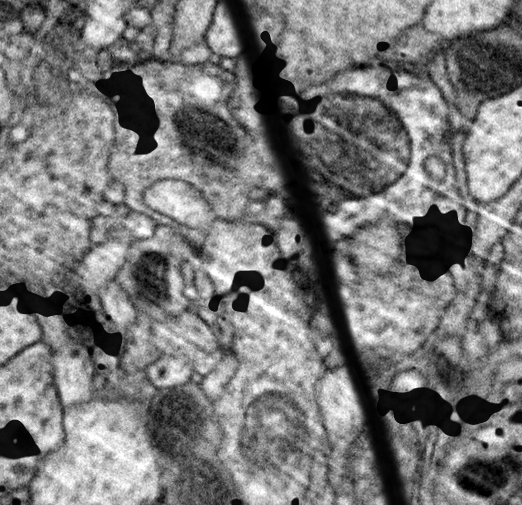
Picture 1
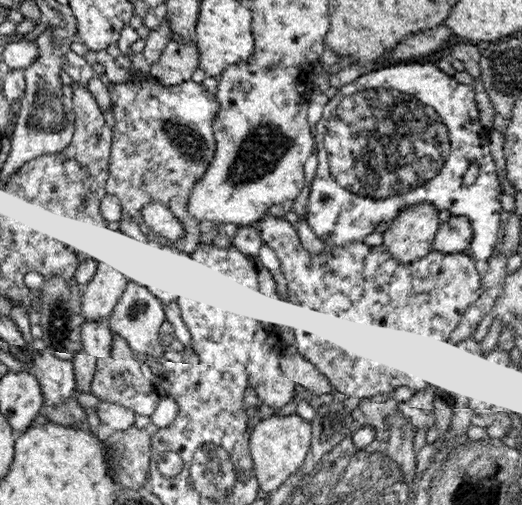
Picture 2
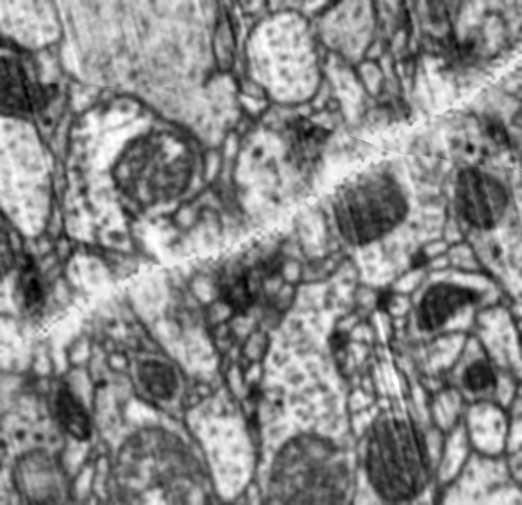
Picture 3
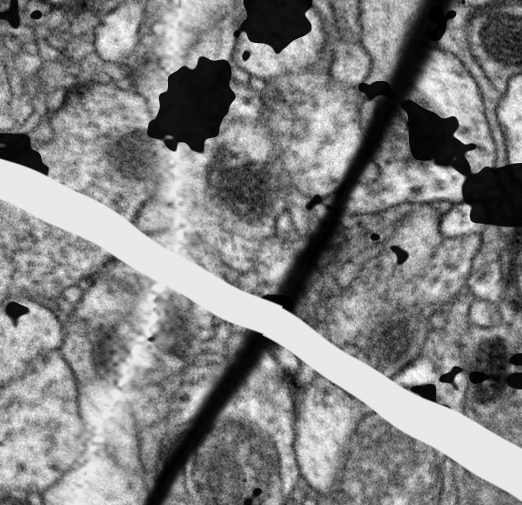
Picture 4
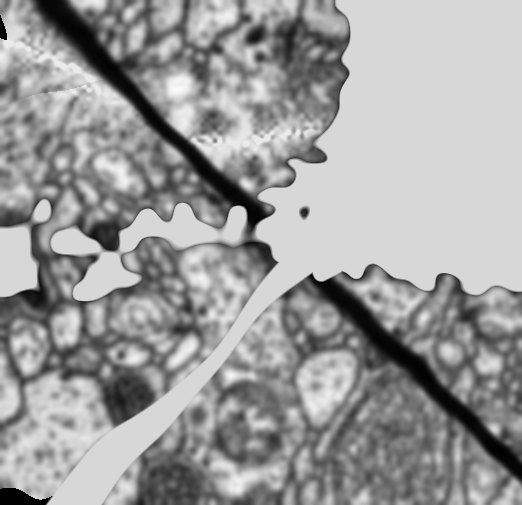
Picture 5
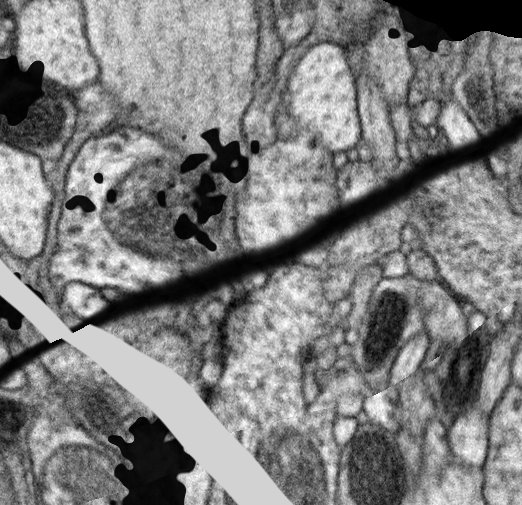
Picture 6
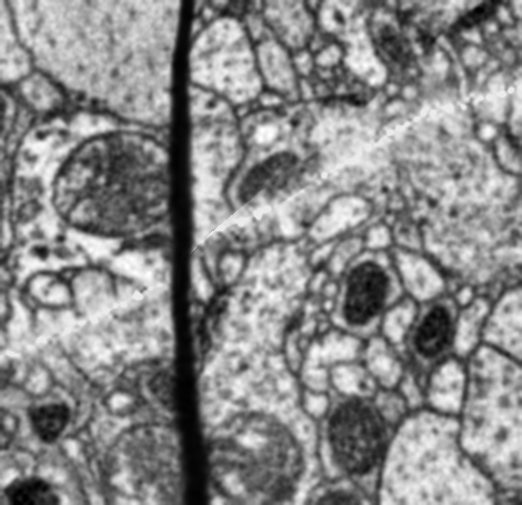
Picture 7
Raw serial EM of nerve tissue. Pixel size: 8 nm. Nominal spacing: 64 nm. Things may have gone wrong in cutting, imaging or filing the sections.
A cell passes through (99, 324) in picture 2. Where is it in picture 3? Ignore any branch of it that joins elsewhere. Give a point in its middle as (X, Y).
(440, 356)

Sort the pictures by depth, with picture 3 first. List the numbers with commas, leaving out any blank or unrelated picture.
3, 4, 6, 7, 1, 5, 2

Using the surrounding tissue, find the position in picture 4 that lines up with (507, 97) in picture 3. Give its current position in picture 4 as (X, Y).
(60, 66)

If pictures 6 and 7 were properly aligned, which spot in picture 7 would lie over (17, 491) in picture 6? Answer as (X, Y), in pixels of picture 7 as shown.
(81, 480)

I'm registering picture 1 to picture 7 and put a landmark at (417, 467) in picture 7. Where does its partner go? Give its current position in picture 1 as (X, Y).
(111, 460)

